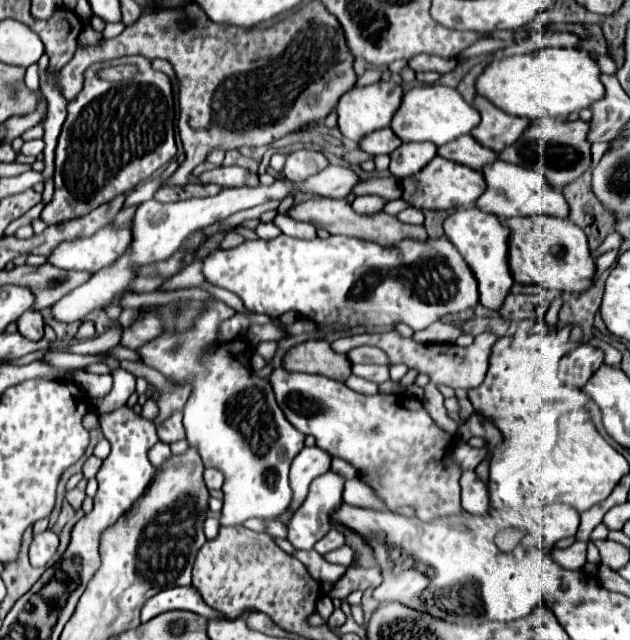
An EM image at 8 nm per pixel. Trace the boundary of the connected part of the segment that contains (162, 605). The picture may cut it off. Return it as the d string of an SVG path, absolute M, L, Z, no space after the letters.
M187 586L187 588L167 588L155 594L153 598L149 598L141 610L141 622L147 622L167 610L189 610L209 620L211 618L227 620L225 614L215 612L209 604L205 604L205 600L199 596L199 592L193 586Z

